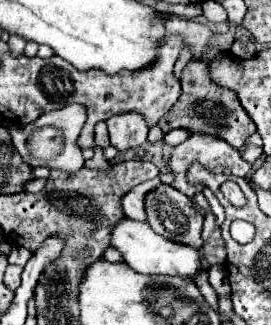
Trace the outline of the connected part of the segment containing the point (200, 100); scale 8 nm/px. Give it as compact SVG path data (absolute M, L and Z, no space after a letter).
M189 62L183 68L181 74L181 96L177 100L177 104L157 122L157 126L163 130L163 134L167 134L169 130L175 128L185 128L189 130L189 134L211 134L217 136L221 140L225 140L227 144L231 144L235 150L241 150L247 142L247 138L255 132L255 124L253 120L247 116L247 112L243 110L243 106L239 104L235 92L227 90L227 88L219 88L217 84L211 84L211 78L207 76L207 64L203 62Z

